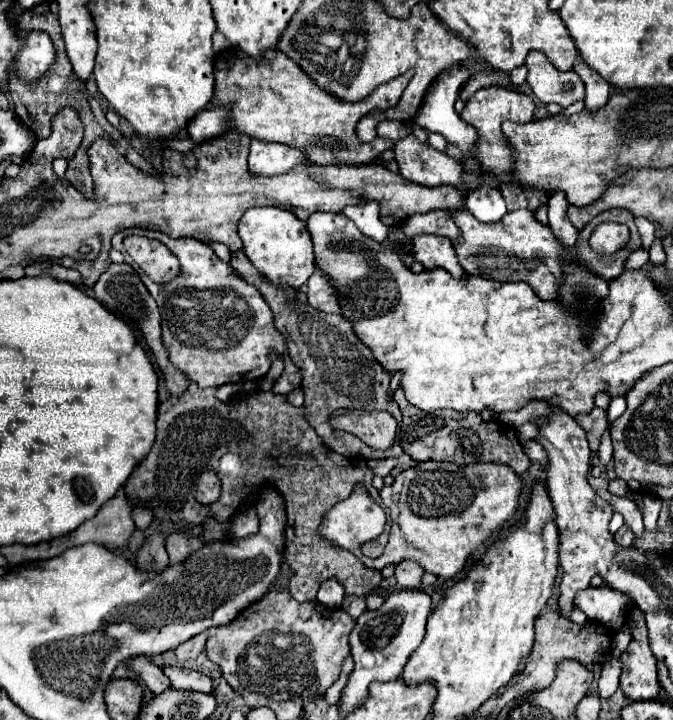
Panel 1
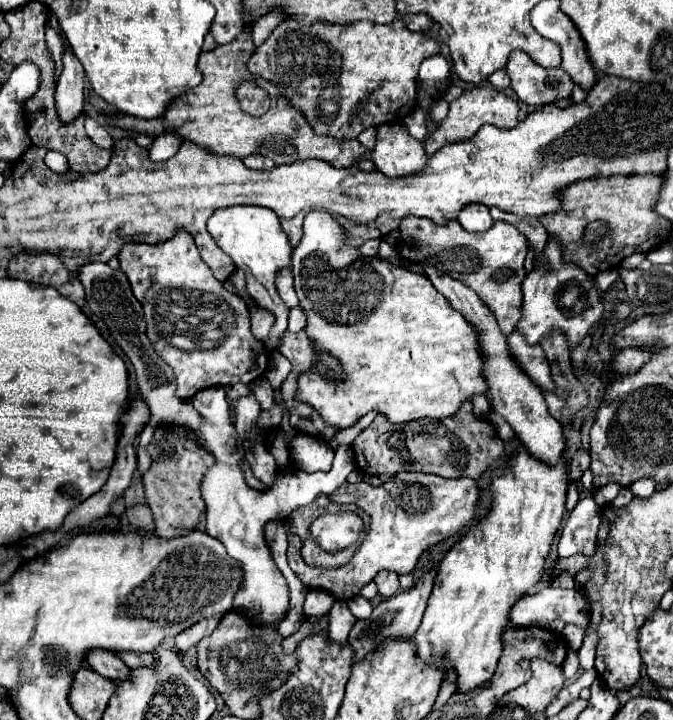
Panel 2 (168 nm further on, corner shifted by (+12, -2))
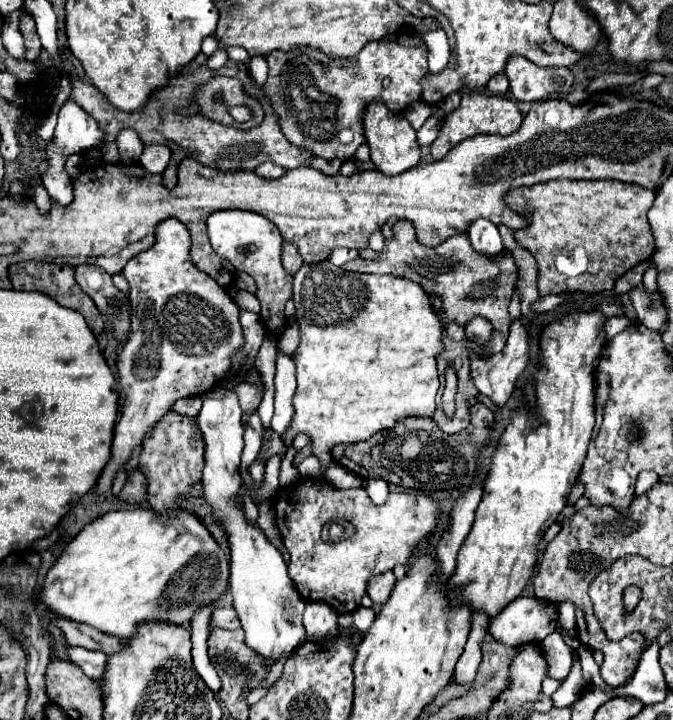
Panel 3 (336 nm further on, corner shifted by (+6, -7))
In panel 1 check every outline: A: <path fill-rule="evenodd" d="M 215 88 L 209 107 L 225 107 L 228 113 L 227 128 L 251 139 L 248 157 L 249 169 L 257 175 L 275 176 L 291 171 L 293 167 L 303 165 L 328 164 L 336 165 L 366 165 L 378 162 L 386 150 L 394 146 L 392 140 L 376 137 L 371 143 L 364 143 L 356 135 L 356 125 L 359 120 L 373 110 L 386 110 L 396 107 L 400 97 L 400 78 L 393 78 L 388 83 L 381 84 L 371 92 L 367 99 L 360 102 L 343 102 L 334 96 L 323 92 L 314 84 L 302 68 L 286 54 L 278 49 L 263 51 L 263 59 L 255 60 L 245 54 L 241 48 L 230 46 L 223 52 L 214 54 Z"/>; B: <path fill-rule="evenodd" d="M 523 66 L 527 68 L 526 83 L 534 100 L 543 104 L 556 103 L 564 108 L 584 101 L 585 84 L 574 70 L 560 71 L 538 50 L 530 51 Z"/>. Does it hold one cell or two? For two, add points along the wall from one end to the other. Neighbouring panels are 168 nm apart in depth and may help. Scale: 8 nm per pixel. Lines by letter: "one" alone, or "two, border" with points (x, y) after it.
A: two, border (251, 139), (285, 143), (297, 147), (311, 163)
B: one

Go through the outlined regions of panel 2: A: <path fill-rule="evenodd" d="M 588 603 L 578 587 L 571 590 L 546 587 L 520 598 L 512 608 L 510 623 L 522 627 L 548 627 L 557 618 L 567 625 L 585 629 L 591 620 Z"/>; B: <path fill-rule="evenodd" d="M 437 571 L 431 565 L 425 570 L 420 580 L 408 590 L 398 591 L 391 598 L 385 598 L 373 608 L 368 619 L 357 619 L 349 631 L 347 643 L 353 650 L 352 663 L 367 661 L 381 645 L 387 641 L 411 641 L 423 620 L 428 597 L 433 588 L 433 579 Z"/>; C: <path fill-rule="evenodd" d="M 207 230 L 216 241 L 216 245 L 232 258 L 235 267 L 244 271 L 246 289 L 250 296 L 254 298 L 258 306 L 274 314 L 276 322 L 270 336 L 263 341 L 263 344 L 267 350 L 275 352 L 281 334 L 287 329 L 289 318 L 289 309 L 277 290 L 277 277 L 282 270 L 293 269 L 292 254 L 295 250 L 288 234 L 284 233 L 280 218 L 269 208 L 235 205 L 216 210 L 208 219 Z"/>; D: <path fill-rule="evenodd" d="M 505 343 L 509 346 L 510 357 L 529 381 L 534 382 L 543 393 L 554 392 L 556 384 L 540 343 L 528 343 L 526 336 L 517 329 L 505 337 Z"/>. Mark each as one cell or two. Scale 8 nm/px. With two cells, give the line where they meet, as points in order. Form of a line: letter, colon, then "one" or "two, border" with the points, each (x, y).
A: one
B: one
C: one
D: one

